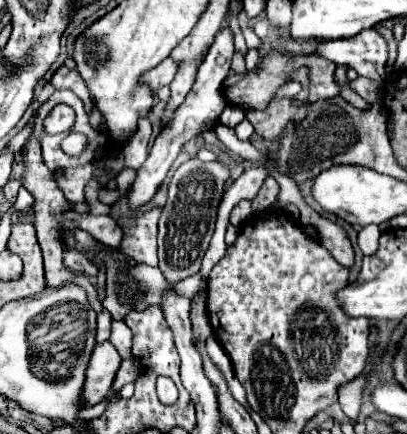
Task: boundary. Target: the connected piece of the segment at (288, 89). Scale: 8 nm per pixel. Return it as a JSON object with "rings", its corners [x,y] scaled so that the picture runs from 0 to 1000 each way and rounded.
{"rings":[[[703,189],[683,212],[678,212],[678,226],[722,226],[727,224],[727,212],[742,207],[742,194],[737,189]]]}

